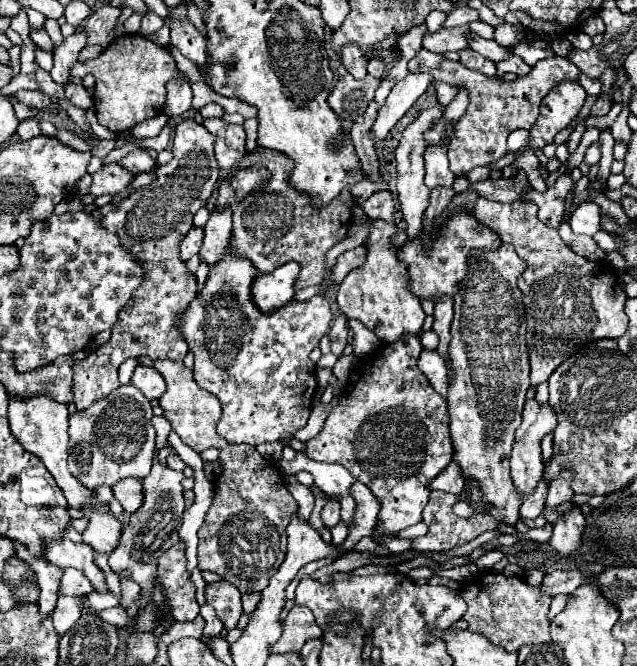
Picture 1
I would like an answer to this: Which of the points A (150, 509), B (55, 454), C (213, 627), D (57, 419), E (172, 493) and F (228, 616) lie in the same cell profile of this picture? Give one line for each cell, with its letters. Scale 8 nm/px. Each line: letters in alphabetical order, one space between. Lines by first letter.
A E
B D
C
F

